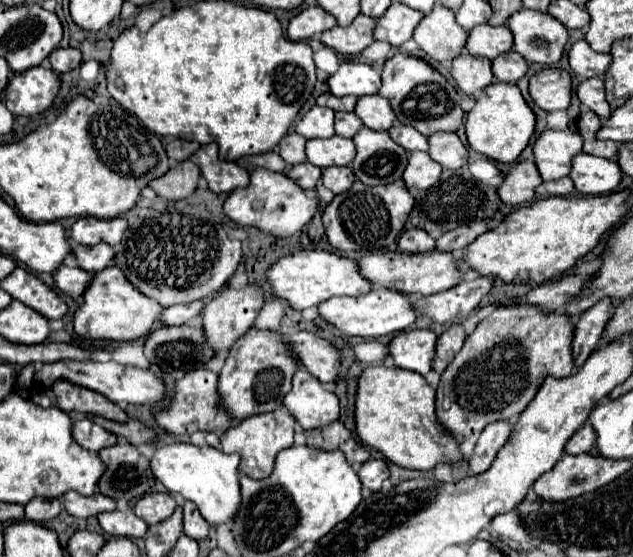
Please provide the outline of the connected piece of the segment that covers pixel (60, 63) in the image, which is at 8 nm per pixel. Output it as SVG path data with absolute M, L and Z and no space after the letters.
M54 49L54 53L50 53L48 57L50 69L58 75L74 71L80 65L80 61L82 61L82 55L78 49Z

